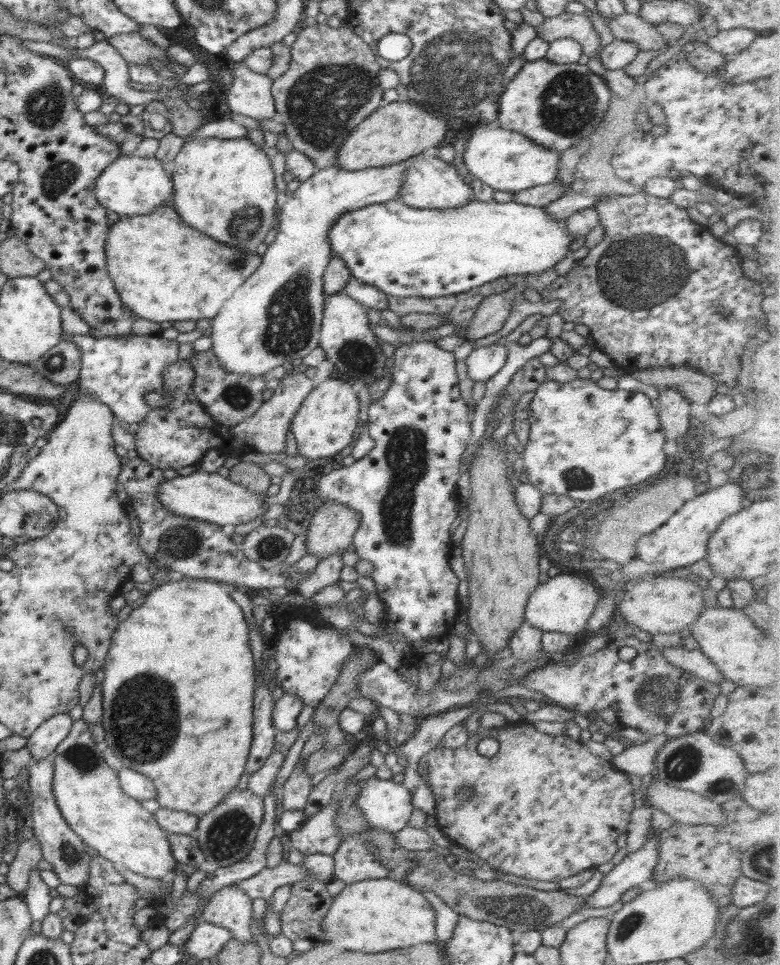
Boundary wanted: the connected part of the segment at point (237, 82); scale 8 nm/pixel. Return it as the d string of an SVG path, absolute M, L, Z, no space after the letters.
M243 60L231 62L233 81L226 93L228 108L234 114L250 116L254 120L277 118L271 93L273 80L265 74L250 70Z

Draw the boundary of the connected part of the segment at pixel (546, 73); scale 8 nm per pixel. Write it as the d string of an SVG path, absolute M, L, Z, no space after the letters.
M546 58L526 61L499 96L497 121L500 128L519 132L536 144L544 148L553 148L561 153L579 140L591 136L599 127L605 112L609 109L612 95L613 92L608 88L607 81L591 71L587 65L554 64Z

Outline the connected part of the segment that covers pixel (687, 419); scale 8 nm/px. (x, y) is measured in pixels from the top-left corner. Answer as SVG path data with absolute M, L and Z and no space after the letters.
M665 388L660 391L655 405L667 442L672 438L682 437L691 428L692 402L677 388Z

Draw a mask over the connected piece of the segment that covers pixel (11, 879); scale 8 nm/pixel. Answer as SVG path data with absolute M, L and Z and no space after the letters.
M33 836L19 845L16 857L1 880L21 895L27 887L31 870L38 869L36 865L42 859L43 854L40 843Z

